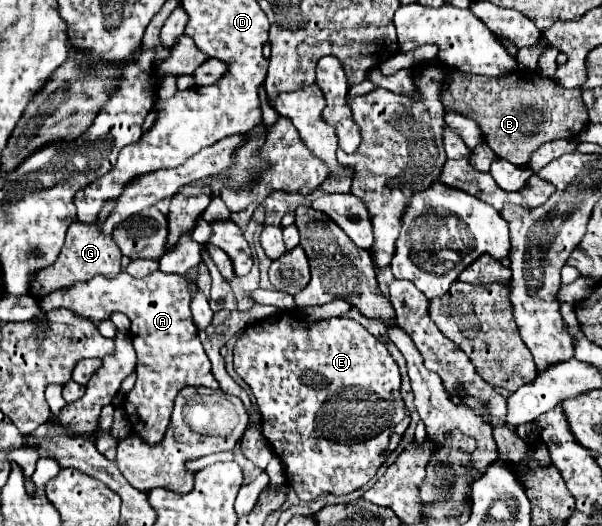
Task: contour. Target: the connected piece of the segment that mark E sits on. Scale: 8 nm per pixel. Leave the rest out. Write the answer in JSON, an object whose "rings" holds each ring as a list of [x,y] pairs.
{"rings":[[[280,311],[268,319],[262,319],[254,325],[250,325],[236,341],[234,345],[234,371],[242,377],[242,381],[252,389],[258,409],[262,413],[262,435],[268,439],[270,447],[274,449],[274,455],[282,461],[286,481],[288,485],[296,491],[296,495],[302,501],[314,501],[322,493],[332,493],[332,495],[348,495],[360,487],[364,487],[378,471],[378,467],[384,465],[382,455],[390,453],[392,449],[398,447],[402,435],[408,429],[410,415],[408,409],[402,401],[400,395],[400,373],[398,365],[392,359],[392,355],[386,351],[384,343],[380,343],[376,337],[372,337],[360,323],[348,319],[348,317],[332,317],[332,319],[322,319],[322,321],[304,321],[298,317],[298,311]]]}

